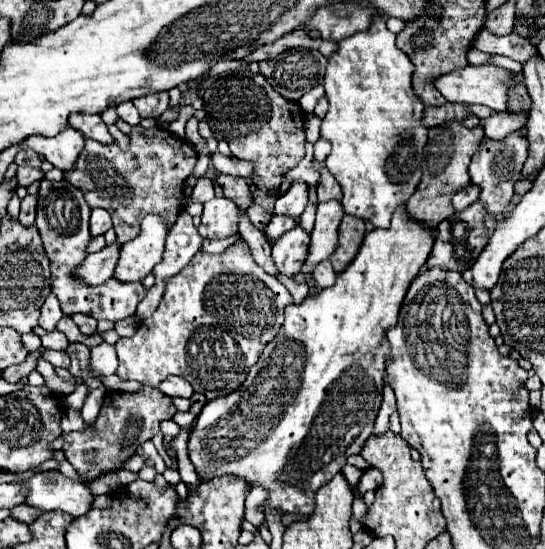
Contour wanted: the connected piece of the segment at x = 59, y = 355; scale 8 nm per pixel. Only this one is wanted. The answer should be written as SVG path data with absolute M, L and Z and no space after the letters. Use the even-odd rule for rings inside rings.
M42 349L42 357L44 357L46 361L50 361L54 367L64 367L64 369L68 369L68 365L70 365L70 357L68 357L68 353L64 353L64 351Z

